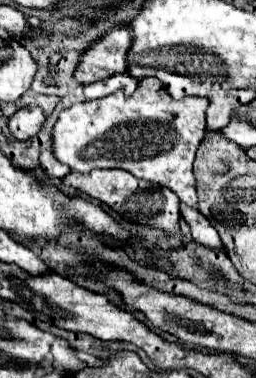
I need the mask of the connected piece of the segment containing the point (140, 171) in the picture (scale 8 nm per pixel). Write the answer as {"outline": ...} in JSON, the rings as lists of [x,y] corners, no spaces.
{"outline":[[[155,77],[141,79],[139,89],[129,99],[125,99],[123,93],[113,93],[95,101],[83,101],[71,105],[69,109],[63,109],[51,131],[53,153],[61,163],[69,165],[71,171],[89,173],[93,169],[113,169],[113,167],[125,169],[139,179],[157,181],[159,185],[169,187],[181,199],[181,203],[189,207],[197,207],[193,159],[203,135],[205,135],[205,101],[197,97],[173,99]]]}

